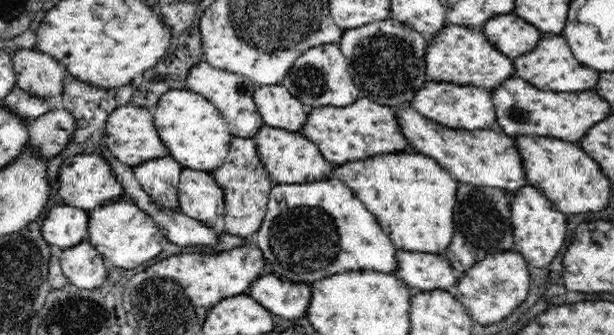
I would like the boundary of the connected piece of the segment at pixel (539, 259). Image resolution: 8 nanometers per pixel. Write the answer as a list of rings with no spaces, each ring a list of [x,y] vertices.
[[[537,187],[518,188],[516,195],[511,195],[511,205],[511,233],[516,245],[514,251],[522,253],[530,265],[546,267],[566,243],[566,215],[562,215],[554,207],[554,202],[550,203],[550,199],[546,199]]]

